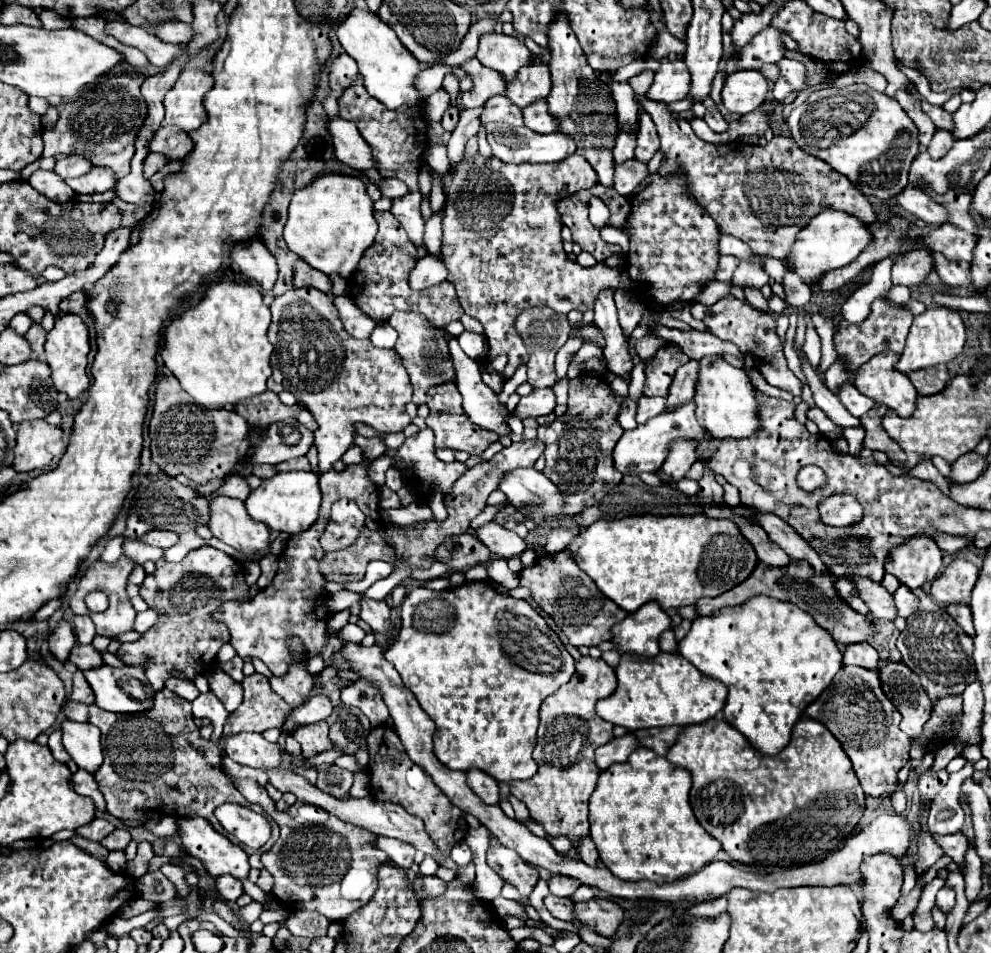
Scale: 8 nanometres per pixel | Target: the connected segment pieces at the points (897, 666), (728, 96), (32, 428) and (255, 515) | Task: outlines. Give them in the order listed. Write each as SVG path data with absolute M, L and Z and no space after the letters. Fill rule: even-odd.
M885 662L879 668L885 694L893 698L897 710L901 710L901 730L911 738L919 738L925 722L931 718L931 702L925 694L917 674L913 674L903 662Z
M739 70L727 76L721 96L729 112L749 114L763 104L763 100L767 98L767 92L769 92L769 86L761 72Z
M45 420L21 422L21 426L17 428L13 468L17 472L29 472L29 470L43 470L51 466L53 456L49 452L49 444L59 442L61 436L63 430L47 424Z
M279 472L269 480L263 480L257 490L245 500L245 506L253 520L267 524L275 532L299 534L307 530L319 516L321 506L321 490L319 480L315 480L313 472Z

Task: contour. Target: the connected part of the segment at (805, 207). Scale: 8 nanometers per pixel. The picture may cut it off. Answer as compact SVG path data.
M641 96L643 108L651 114L659 138L661 138L661 152L663 152L663 162L659 166L661 176L671 176L675 172L681 172L687 178L687 190L695 198L695 202L705 208L705 212L717 222L721 234L735 236L743 240L753 258L749 260L739 260L739 266L733 276L733 284L737 286L753 286L761 288L763 284L769 282L769 274L763 270L763 258L777 258L783 260L783 250L789 250L793 244L793 238L797 232L807 226L807 222L817 216L825 208L833 210L843 210L855 218L859 218L865 224L877 222L877 214L871 208L871 202L843 176L825 166L825 162L813 158L811 154L801 152L795 142L787 136L775 136L769 140L765 146L759 144L743 144L743 142L731 142L731 144L709 144L703 142L695 136L689 120L675 116L673 110L669 110L661 102L653 102L647 96Z

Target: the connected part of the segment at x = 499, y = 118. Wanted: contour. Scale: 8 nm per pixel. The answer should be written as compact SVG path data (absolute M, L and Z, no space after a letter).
M493 96L485 104L481 122L483 124L505 122L509 126L523 126L523 116L521 116L521 108L515 106L513 102L509 102L509 98L505 98L505 96Z

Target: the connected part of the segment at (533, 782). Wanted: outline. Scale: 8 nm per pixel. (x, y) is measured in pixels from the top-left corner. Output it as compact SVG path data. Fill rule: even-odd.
M583 656L577 662L577 670L573 674L573 678L569 680L569 684L561 686L553 696L547 696L541 704L539 710L539 732L537 732L537 746L533 750L533 758L539 764L539 772L529 778L529 780L511 780L511 794L515 798L519 798L521 802L525 802L525 806L531 812L531 818L537 820L551 836L563 834L567 836L575 846L581 842L581 838L585 838L589 834L589 796L595 790L597 778L599 778L599 770L593 762L595 758L595 750L603 744L607 744L609 740L613 740L613 724L605 722L603 718L597 716L595 712L595 704L601 698L607 698L615 692L617 688L617 676L613 672L613 668L609 668L603 660L593 660L591 656Z

